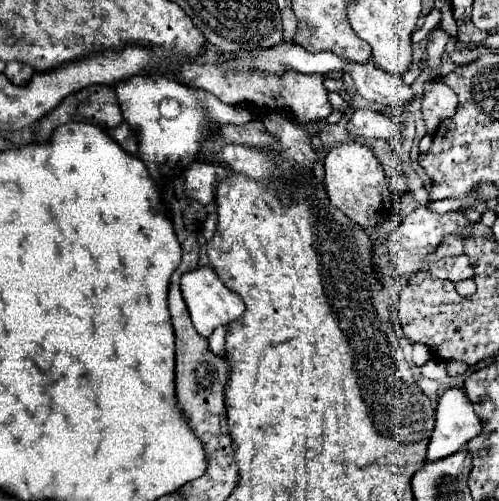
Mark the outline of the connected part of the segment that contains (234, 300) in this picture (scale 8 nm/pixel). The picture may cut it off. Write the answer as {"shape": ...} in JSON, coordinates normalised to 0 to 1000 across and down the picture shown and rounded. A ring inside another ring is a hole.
{"shape":[[[417,531],[369,547],[361,571],[365,571],[369,603],[377,611],[385,647],[389,647],[393,663],[405,667],[405,671],[413,671],[413,675],[425,667],[425,659],[433,651],[457,651],[461,643],[477,639],[489,627],[489,603],[481,599],[481,591],[473,583],[461,583],[449,571],[449,563],[433,551],[433,543],[425,535],[417,535]]]}

